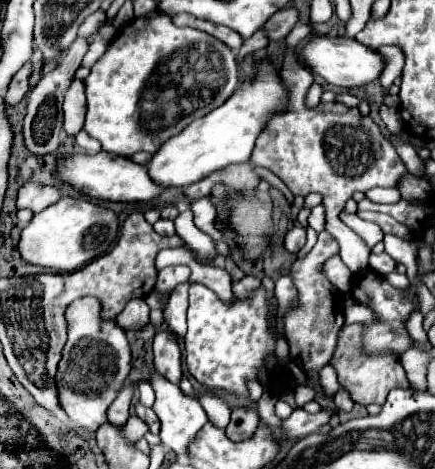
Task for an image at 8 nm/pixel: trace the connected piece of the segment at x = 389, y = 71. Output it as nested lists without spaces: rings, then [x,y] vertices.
[[[378,47],[376,49],[380,53],[380,57],[384,59],[384,69],[382,69],[382,75],[380,75],[380,83],[384,89],[390,89],[390,85],[394,83],[394,79],[400,75],[402,71],[402,51],[398,47]]]

